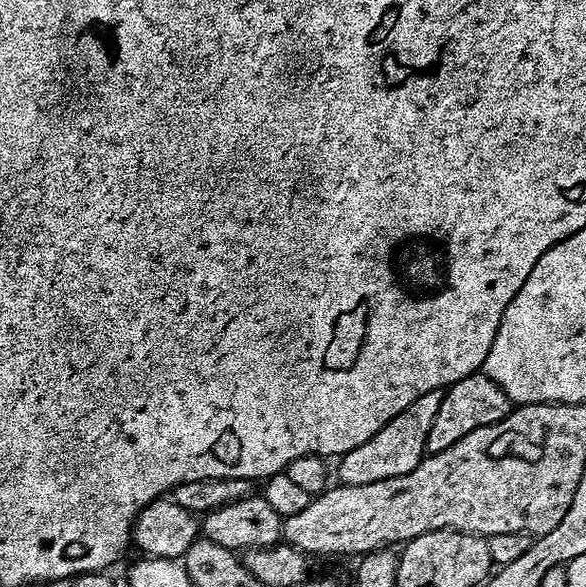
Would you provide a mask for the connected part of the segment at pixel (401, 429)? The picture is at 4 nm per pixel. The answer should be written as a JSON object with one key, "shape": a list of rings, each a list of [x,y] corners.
{"shape":[[[441,390],[429,391],[408,409],[396,413],[388,425],[380,428],[373,437],[364,441],[364,445],[356,445],[348,453],[344,453],[337,460],[336,479],[339,484],[348,485],[369,485],[372,481],[384,481],[388,477],[400,477],[404,473],[412,473],[416,465],[420,465],[427,454],[426,442],[428,441],[428,429],[432,429],[432,421],[436,418],[436,412],[440,410],[440,401],[443,392]]]}

